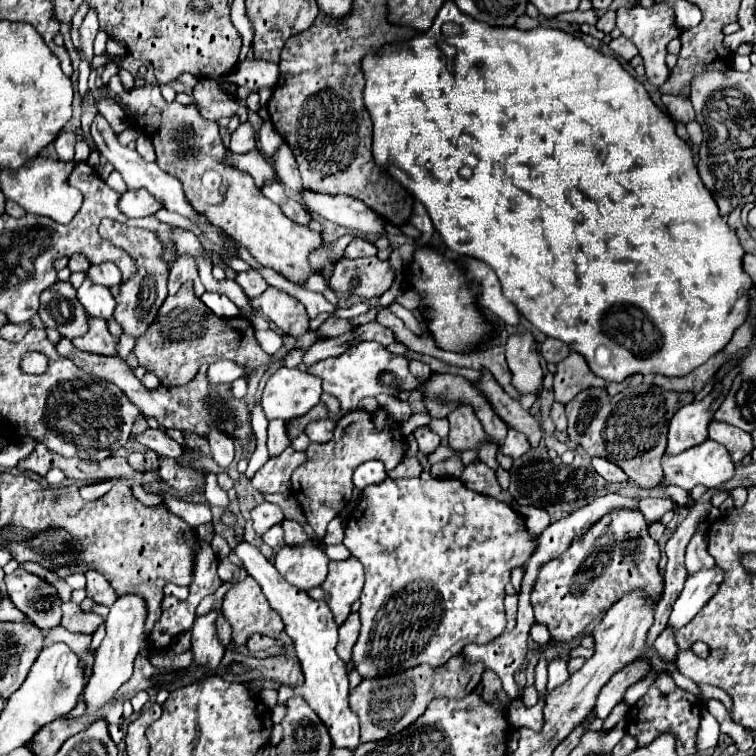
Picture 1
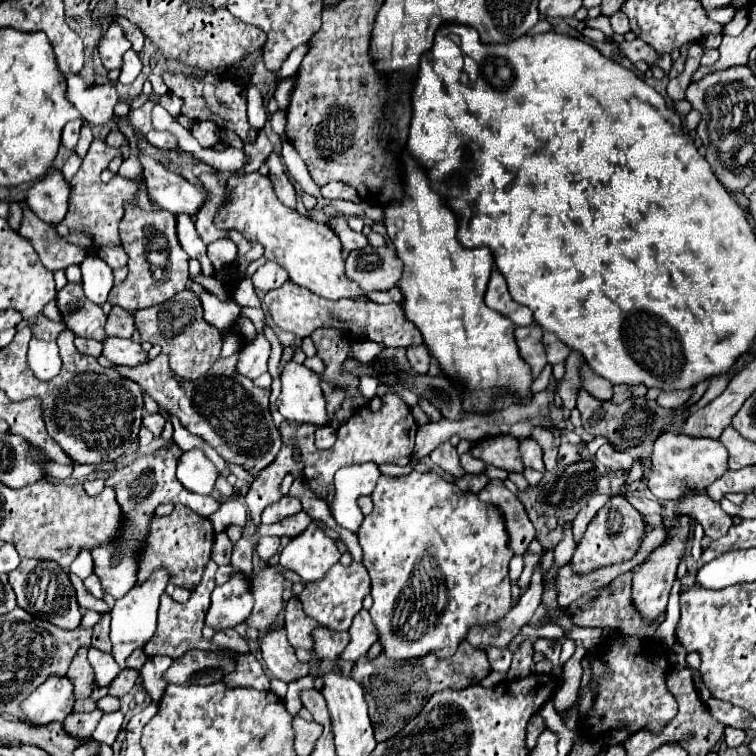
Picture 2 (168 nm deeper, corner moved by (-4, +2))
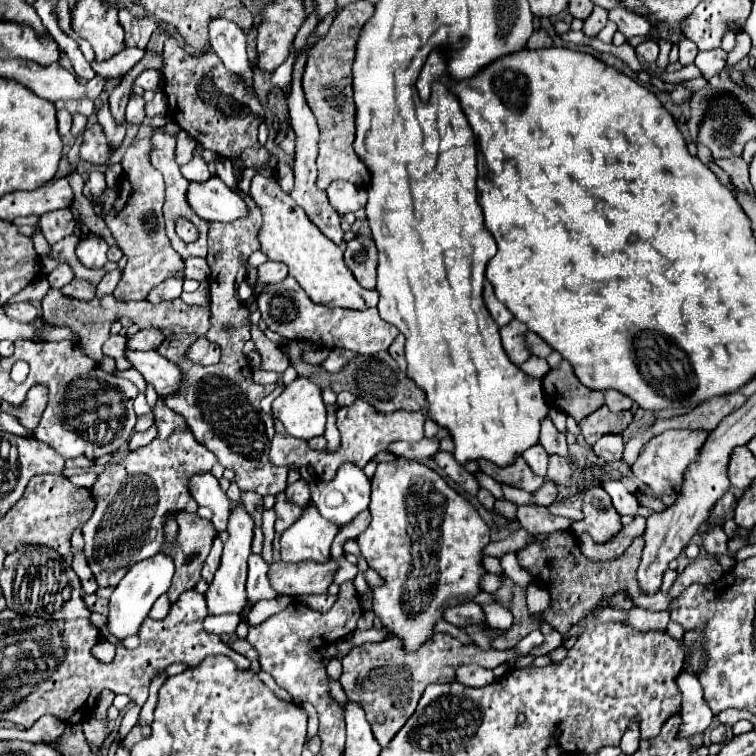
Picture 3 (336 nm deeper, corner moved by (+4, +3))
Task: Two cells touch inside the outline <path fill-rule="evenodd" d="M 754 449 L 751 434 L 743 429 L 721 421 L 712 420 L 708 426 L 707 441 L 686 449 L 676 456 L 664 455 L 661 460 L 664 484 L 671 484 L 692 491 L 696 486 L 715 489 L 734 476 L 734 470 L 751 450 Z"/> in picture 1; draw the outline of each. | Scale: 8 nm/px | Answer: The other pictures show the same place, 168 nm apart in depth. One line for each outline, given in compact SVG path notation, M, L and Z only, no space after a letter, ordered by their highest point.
M717 420L709 422L708 438L726 447L732 461L738 465L754 449L751 434Z
M709 438L701 445L690 447L690 449L686 449L676 456L664 455L661 463L664 471L663 483L675 485L688 492L692 491L696 486L715 489L723 485L734 476L734 470L739 466L732 461L726 447Z

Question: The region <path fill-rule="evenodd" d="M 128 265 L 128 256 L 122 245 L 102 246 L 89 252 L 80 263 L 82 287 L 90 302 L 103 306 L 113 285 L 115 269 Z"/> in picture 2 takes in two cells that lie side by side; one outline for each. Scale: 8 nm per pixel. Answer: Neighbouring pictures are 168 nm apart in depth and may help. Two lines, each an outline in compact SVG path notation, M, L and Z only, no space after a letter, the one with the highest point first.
M122 245L118 246L102 246L96 249L99 257L109 265L111 269L119 269L128 265L128 256Z
M89 252L80 263L82 287L90 302L103 306L113 285L114 269L111 269L96 252Z

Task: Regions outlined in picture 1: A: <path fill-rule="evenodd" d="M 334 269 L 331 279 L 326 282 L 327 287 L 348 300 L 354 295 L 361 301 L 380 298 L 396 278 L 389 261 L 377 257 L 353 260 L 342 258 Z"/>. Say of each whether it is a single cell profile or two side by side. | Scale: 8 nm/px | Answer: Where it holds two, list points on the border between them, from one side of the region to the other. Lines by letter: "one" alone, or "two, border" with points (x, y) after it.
A: one

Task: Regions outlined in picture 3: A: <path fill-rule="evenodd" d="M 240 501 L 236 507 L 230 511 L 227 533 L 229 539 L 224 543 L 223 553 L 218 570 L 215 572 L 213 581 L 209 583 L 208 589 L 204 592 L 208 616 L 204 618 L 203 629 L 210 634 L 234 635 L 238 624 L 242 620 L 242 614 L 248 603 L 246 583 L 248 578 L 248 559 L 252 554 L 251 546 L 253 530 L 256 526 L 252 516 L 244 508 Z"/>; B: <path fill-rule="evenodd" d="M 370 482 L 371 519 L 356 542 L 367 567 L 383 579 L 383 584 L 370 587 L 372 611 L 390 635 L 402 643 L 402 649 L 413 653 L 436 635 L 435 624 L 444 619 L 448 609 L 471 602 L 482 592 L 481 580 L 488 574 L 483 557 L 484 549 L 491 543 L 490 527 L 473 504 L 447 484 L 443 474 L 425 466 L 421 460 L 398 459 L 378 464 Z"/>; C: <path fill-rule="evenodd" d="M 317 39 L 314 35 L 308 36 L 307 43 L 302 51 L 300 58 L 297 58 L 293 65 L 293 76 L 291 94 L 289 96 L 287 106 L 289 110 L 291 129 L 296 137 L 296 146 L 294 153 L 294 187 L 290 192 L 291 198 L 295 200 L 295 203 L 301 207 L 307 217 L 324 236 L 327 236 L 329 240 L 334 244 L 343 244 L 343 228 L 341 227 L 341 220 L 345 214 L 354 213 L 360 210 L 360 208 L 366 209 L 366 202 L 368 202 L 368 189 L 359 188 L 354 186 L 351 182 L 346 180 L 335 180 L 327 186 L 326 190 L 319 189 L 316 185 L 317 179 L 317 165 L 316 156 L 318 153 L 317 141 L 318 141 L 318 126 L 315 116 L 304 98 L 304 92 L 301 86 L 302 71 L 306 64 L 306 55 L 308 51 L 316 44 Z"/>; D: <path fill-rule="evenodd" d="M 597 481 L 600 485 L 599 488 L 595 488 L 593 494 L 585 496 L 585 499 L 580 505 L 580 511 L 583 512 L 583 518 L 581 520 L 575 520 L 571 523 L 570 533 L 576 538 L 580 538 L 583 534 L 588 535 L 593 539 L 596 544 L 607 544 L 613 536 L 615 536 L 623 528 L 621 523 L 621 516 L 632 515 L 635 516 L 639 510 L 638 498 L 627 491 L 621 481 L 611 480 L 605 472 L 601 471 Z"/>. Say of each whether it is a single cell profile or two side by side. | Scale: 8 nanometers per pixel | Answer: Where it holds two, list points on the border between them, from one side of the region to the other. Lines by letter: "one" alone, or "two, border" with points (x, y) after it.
A: two, border (208, 615), (230, 613), (241, 615)
B: one
C: two, border (325, 191), (330, 205), (341, 217)
D: two, border (600, 486), (610, 498), (614, 508), (621, 515)

